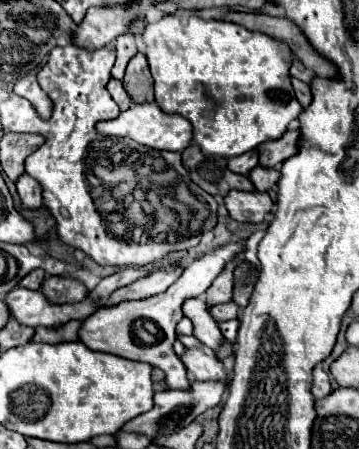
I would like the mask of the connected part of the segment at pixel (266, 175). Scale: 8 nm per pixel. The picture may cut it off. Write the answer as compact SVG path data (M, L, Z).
M255 167L249 173L253 185L257 191L269 191L271 187L275 187L275 183L279 181L279 171L277 169L267 169L267 167Z

